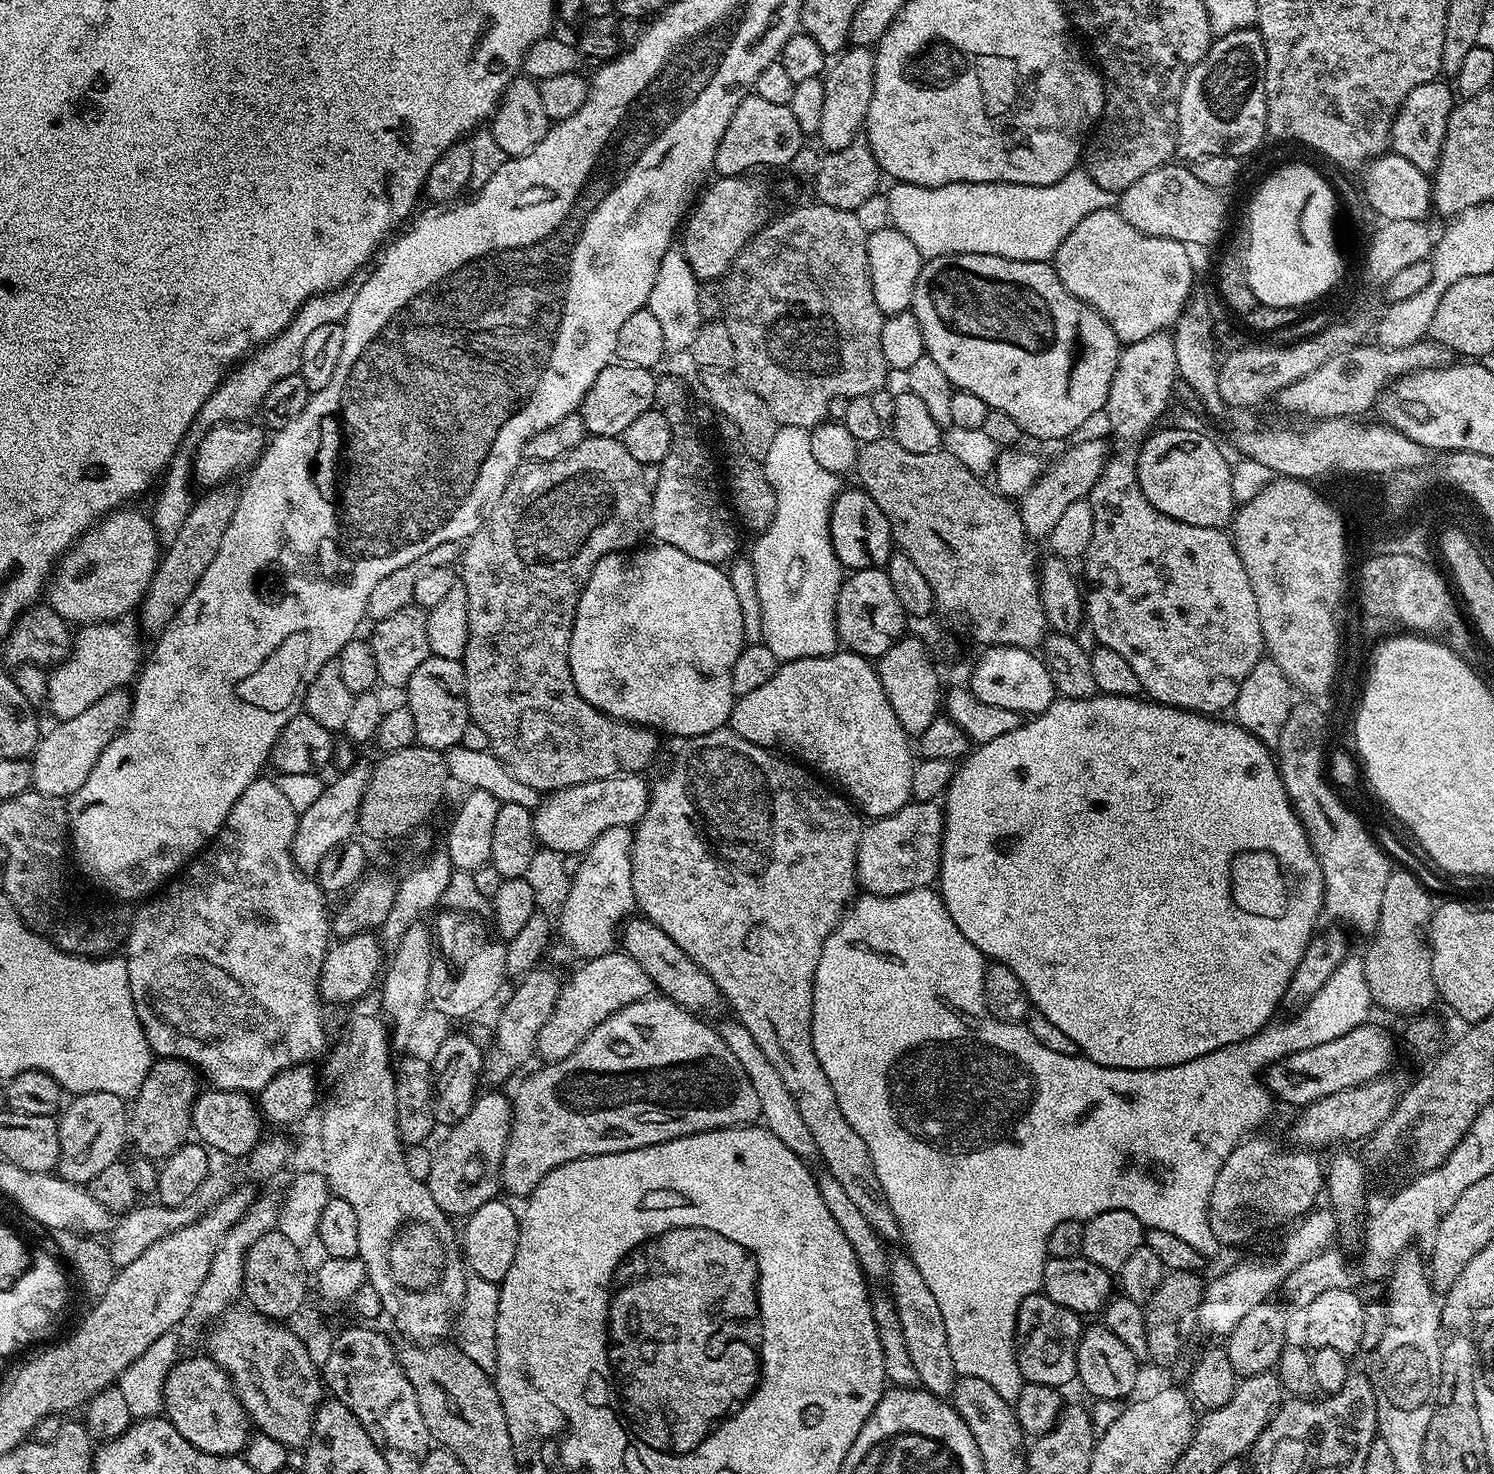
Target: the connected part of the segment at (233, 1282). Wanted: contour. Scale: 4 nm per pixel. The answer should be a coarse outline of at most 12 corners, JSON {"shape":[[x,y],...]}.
{"shape":[[253,1199],[222,1238],[178,1325],[200,1323],[241,1299],[250,1246],[279,1223],[279,1201]]}

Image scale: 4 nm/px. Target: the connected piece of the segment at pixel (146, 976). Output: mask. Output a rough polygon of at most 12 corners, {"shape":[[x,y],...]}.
{"shape":[[257,778],[122,955],[157,1057],[325,1051],[326,893]]}

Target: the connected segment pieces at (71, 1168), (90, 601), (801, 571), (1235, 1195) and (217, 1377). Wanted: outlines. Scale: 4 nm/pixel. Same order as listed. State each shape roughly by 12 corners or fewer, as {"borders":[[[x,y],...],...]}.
{"borders":[[[82,1092],[58,1116],[66,1182],[86,1186],[128,1140],[123,1099]],[[117,510],[60,557],[46,603],[72,626],[135,613],[156,525]],[[810,431],[763,460],[774,522],[750,559],[762,643],[781,662],[838,648],[841,477]],[[1252,1134],[1214,1178],[1222,1246],[1295,1221],[1321,1199],[1319,1155]],[[207,1354],[177,1359],[162,1412],[206,1454],[240,1456],[248,1411]]]}

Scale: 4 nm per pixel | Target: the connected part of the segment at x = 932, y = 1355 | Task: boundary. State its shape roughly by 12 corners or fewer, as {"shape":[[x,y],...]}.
{"shape":[[906,1254],[889,1263],[919,1385],[949,1397],[957,1374],[934,1294]]}

